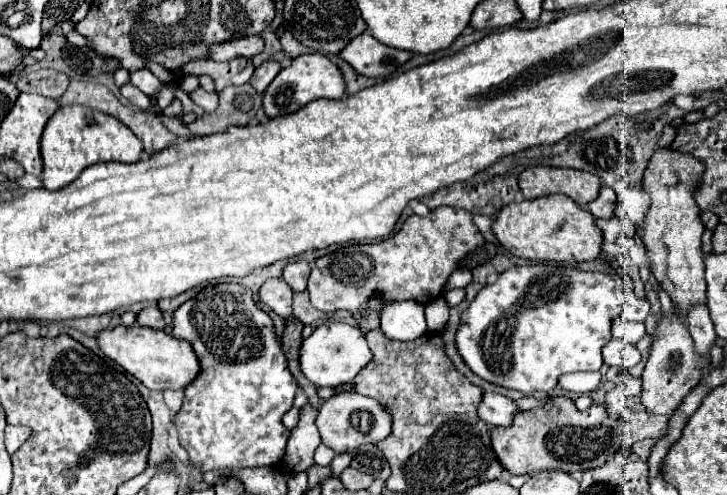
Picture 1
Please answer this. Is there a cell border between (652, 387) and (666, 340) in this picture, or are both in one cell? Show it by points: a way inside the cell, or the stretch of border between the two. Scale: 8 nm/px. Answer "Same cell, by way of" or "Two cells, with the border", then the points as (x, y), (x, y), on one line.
Same cell, by way of (656, 364)

